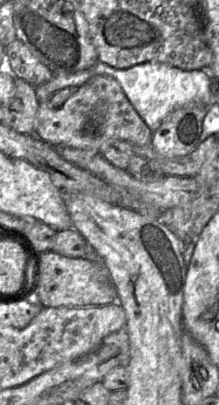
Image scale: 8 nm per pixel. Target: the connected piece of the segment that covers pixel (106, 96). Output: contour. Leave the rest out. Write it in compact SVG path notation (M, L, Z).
M97 75L79 86L61 107L53 108L48 102L39 103L34 135L53 147L99 152L111 140L122 140L132 146L149 145L153 132L137 114L119 83L112 77Z

